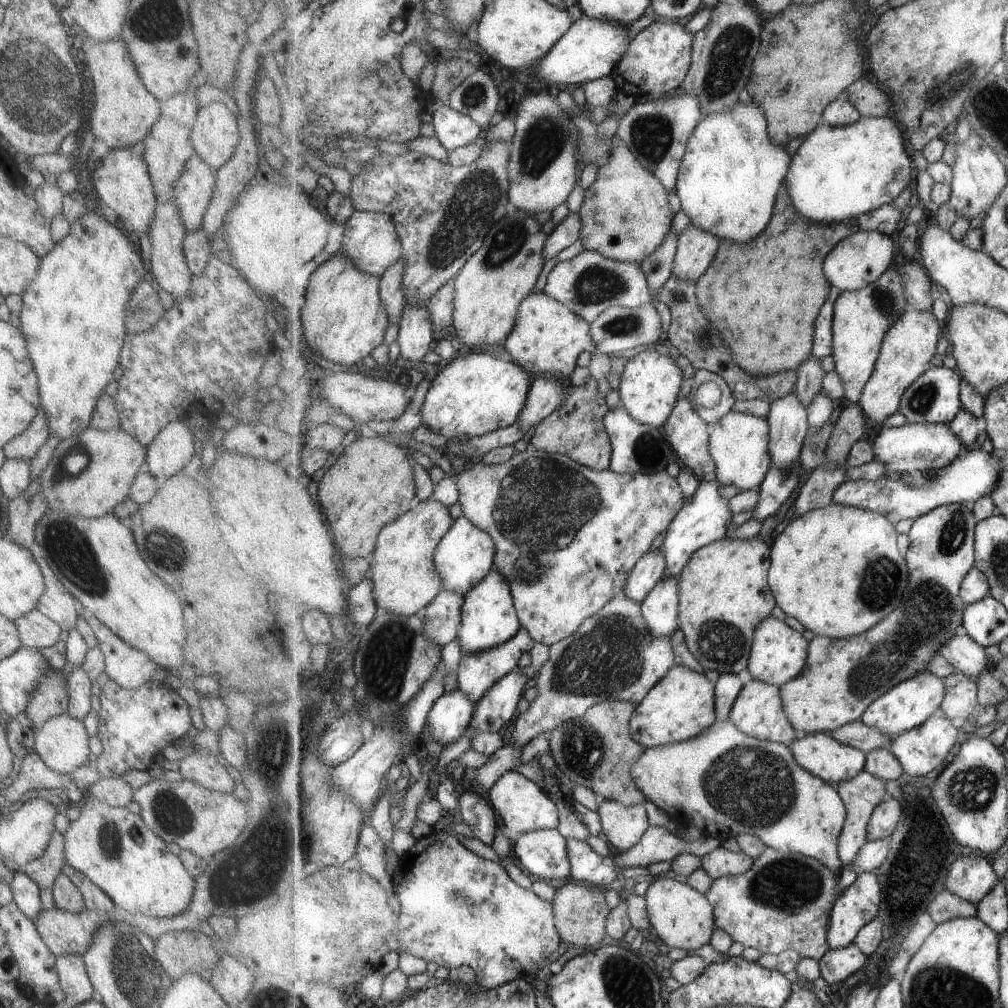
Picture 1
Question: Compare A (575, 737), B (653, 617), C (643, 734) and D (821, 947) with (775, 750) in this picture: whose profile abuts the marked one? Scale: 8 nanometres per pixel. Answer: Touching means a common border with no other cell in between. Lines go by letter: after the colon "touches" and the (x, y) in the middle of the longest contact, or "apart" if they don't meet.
A: touches (633, 777)
B: apart
C: touches (683, 740)
D: touches (805, 856)

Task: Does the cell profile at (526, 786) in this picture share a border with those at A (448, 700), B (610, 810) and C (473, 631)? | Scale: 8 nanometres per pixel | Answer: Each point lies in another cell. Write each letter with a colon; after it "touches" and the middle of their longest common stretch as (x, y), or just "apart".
A: apart
B: apart
C: apart

